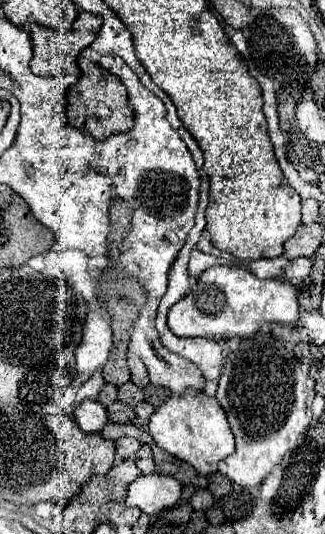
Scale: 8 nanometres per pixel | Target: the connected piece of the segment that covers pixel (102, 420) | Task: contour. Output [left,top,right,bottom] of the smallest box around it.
[74,398,108,434]

